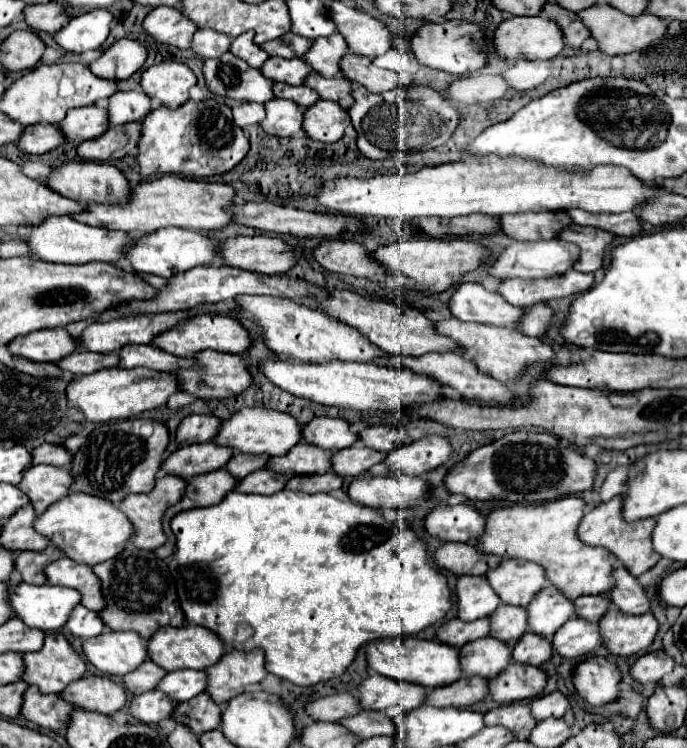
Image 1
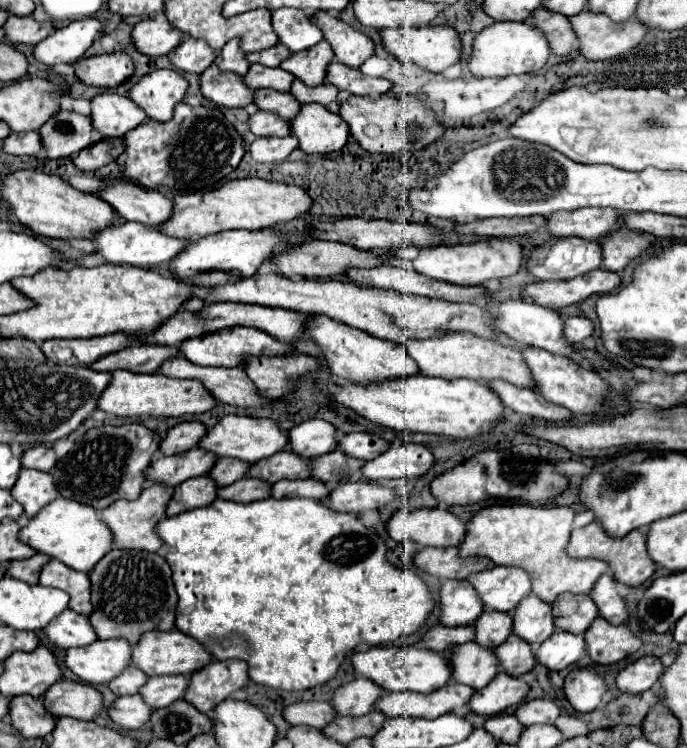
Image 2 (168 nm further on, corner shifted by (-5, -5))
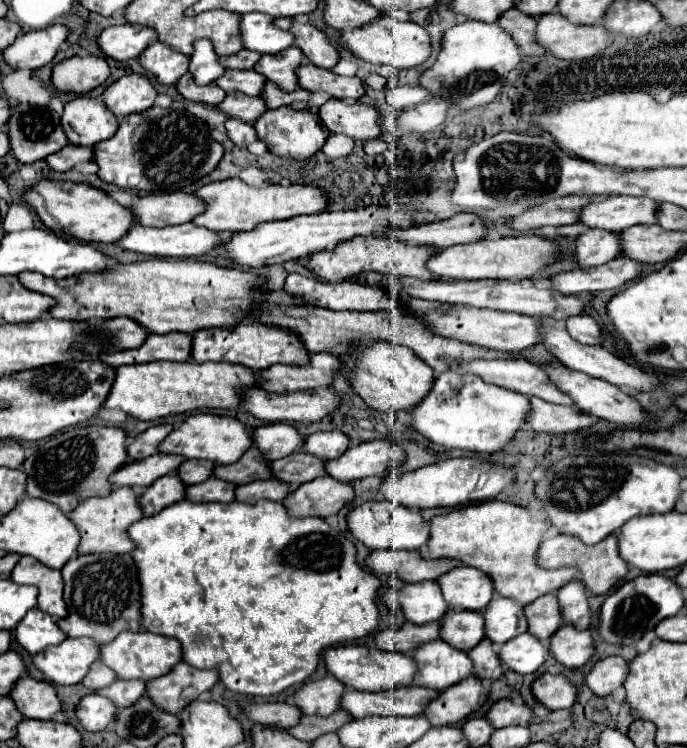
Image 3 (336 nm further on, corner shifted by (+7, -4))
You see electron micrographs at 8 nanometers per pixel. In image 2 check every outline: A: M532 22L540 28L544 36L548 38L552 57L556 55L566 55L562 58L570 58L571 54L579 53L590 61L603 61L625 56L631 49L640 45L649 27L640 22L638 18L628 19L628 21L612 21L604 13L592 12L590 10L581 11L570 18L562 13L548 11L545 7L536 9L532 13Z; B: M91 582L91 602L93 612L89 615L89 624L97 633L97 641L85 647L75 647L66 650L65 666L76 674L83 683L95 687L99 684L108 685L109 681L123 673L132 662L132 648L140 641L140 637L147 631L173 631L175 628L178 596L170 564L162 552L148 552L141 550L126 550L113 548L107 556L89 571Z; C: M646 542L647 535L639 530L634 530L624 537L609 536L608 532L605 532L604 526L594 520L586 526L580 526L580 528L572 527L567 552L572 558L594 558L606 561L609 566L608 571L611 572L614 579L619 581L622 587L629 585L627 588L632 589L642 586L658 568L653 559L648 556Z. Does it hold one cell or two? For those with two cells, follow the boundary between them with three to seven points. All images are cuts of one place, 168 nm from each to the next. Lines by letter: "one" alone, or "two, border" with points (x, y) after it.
A: two, border (569, 18), (568, 20), (578, 42), (577, 51)
B: two, border (98, 638), (120, 637), (132, 646)
C: one

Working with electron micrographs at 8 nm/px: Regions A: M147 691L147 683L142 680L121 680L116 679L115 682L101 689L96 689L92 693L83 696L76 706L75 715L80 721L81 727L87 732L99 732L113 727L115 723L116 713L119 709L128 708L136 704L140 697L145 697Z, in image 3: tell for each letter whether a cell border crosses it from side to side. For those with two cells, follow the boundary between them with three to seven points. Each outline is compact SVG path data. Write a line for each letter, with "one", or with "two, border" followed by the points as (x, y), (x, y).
A: two, border (92, 693), (104, 695), (119, 708)

